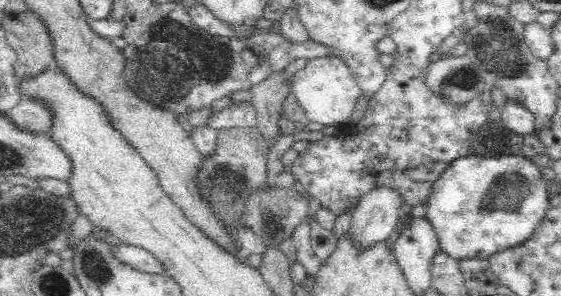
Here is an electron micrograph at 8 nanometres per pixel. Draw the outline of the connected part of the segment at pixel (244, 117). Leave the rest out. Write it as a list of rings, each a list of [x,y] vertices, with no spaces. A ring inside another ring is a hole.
[[[233,101],[221,111],[208,117],[206,127],[220,130],[226,128],[254,128],[257,125],[256,110],[251,101]]]

